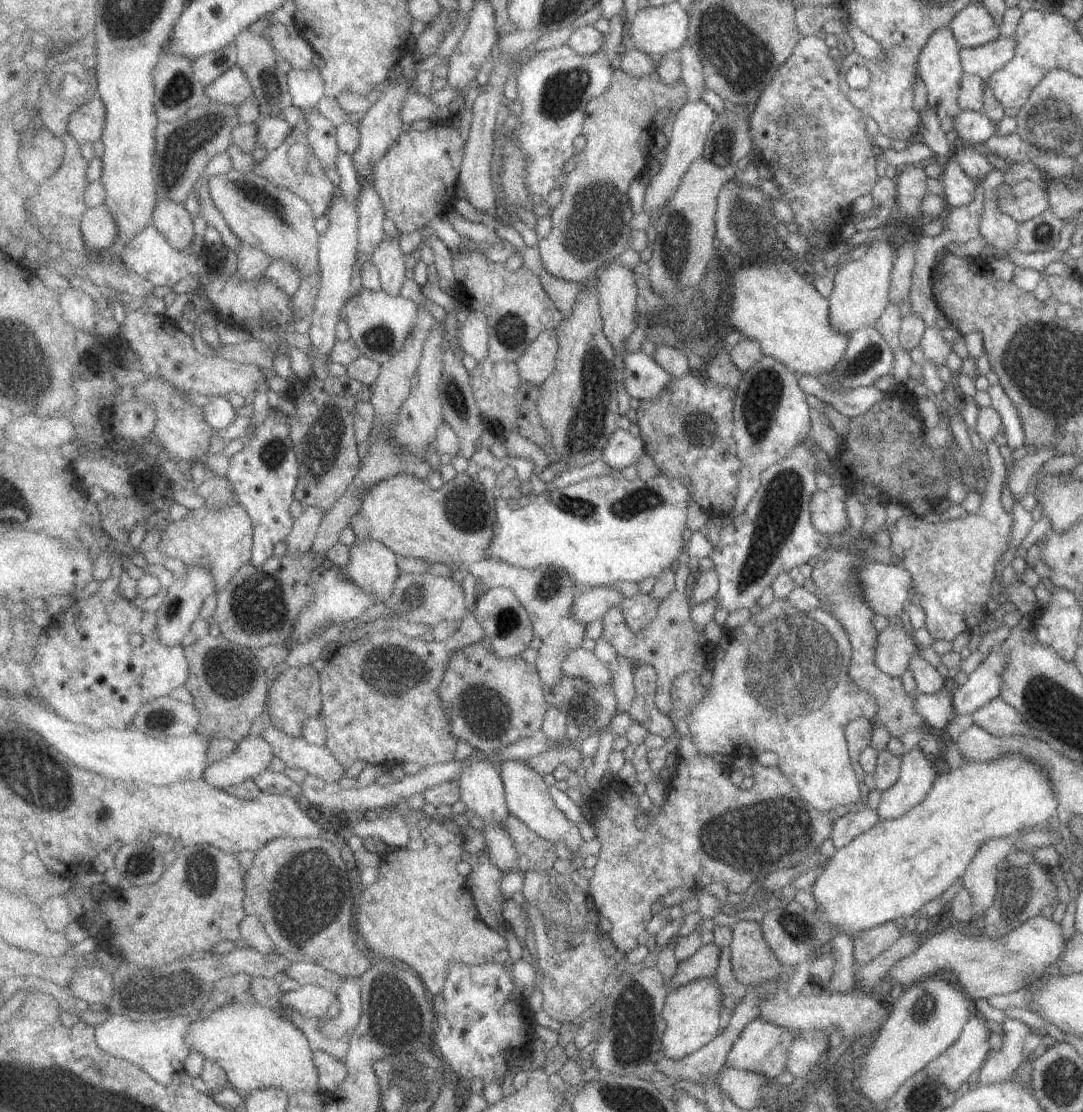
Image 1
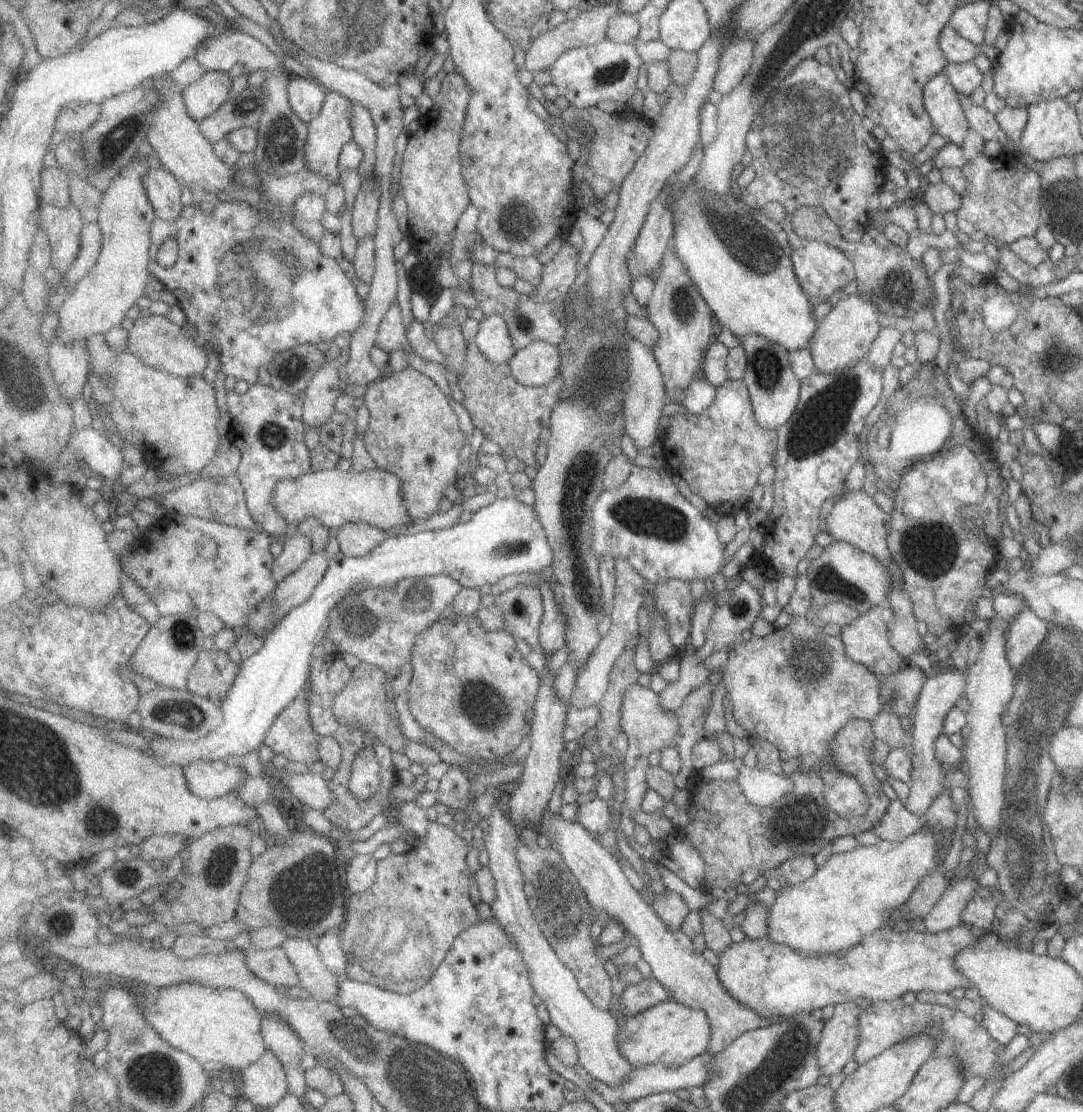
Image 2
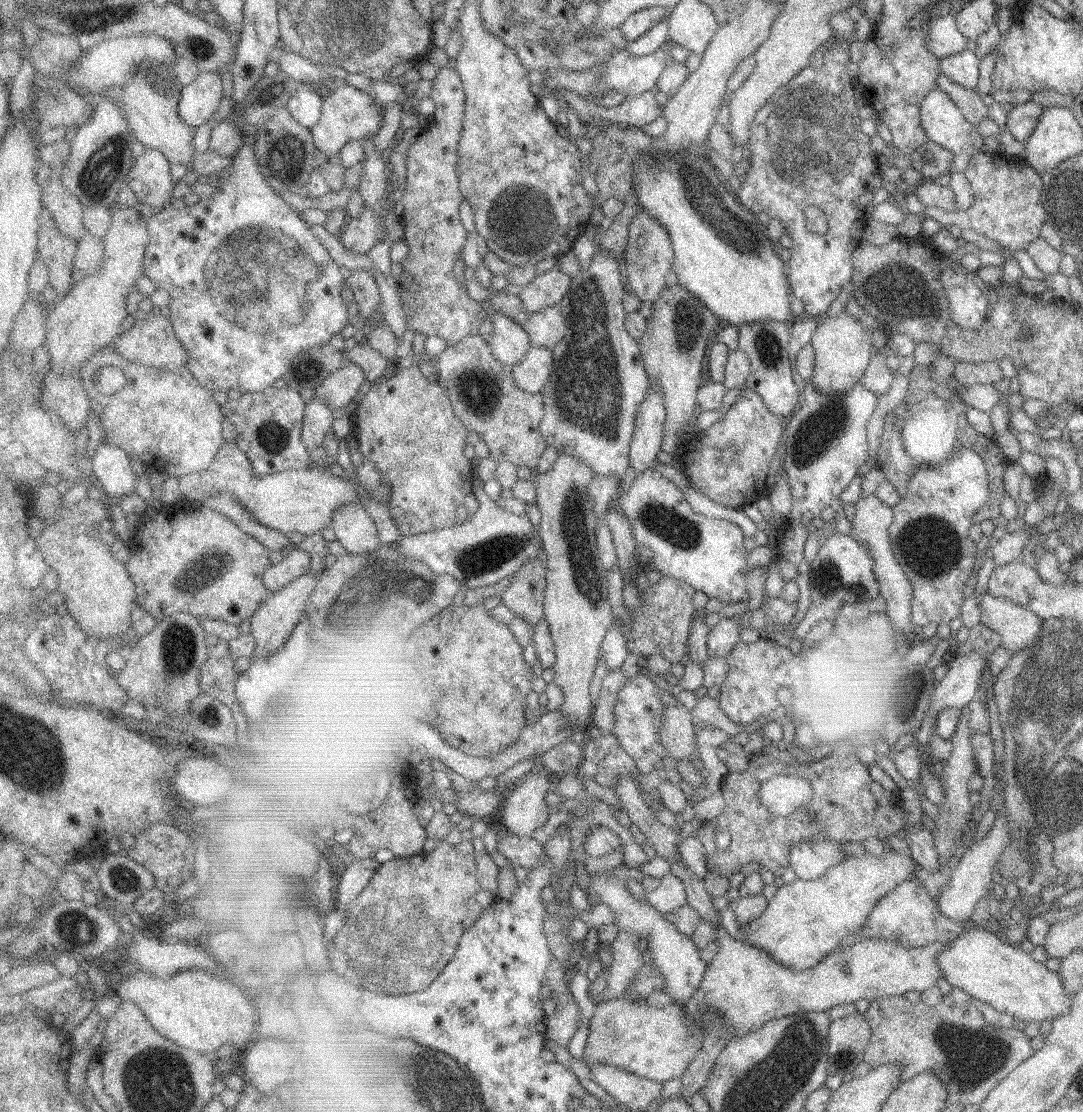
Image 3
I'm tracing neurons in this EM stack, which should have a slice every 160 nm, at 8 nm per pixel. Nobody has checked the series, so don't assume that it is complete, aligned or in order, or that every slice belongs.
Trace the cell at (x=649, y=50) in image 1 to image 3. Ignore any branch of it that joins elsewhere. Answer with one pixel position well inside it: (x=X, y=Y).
(x=692, y=24)

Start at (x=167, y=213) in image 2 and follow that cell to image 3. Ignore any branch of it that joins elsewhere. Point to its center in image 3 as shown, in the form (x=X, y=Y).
(x=150, y=178)

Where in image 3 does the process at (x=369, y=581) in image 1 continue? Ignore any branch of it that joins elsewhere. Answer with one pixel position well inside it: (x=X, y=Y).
(x=357, y=531)

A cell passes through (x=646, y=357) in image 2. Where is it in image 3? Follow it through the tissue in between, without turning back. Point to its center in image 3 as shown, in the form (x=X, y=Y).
(x=651, y=422)

